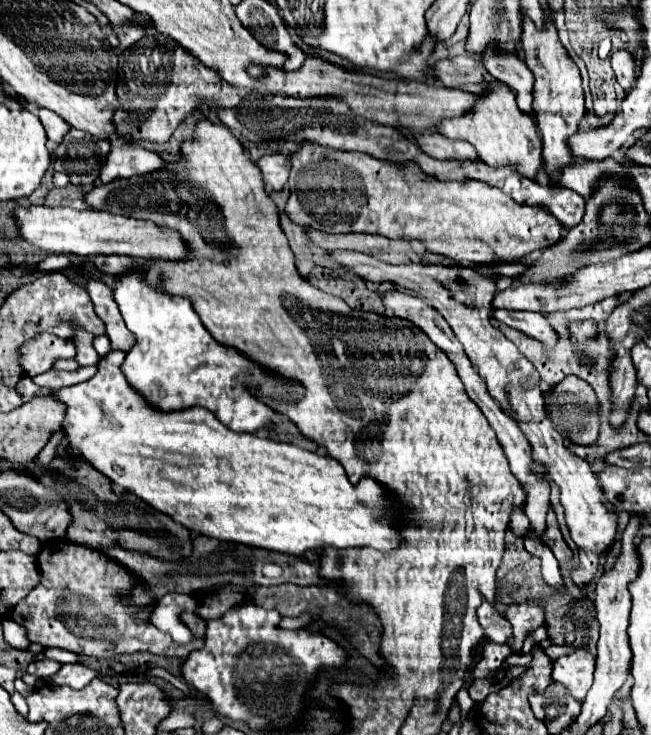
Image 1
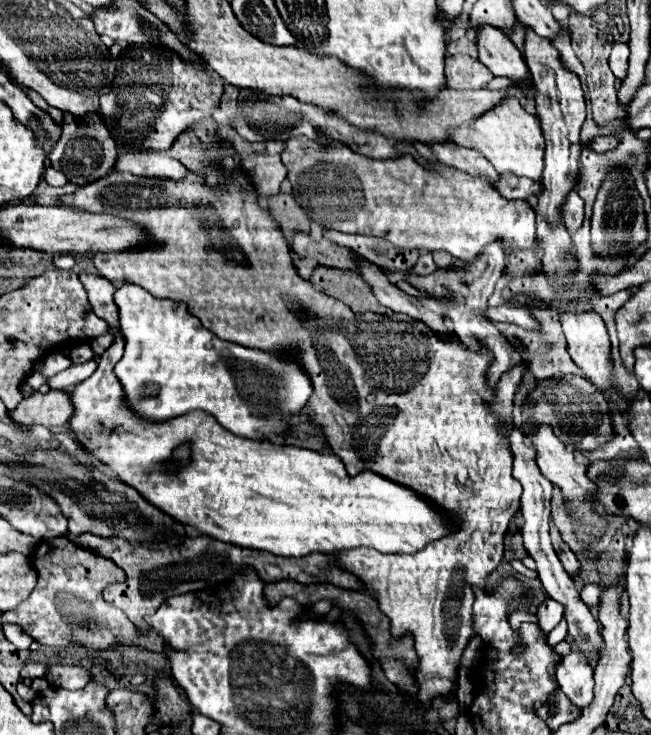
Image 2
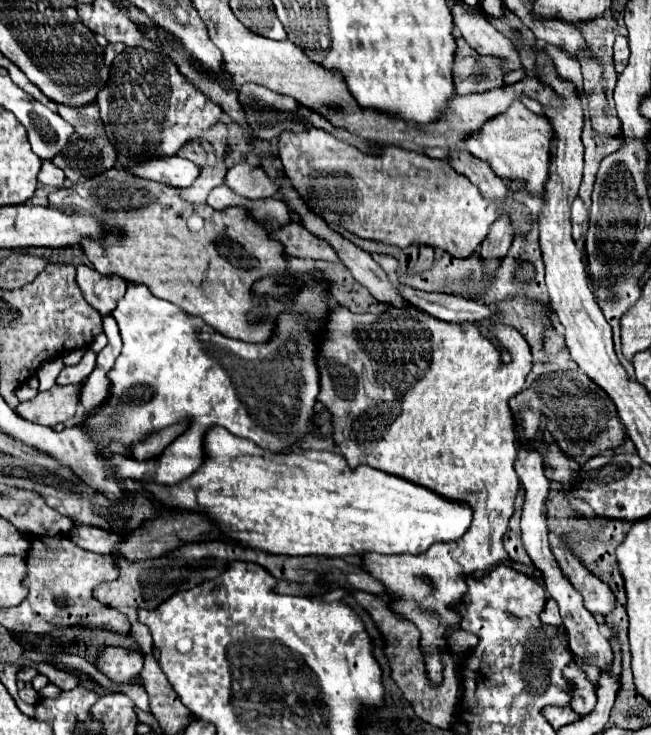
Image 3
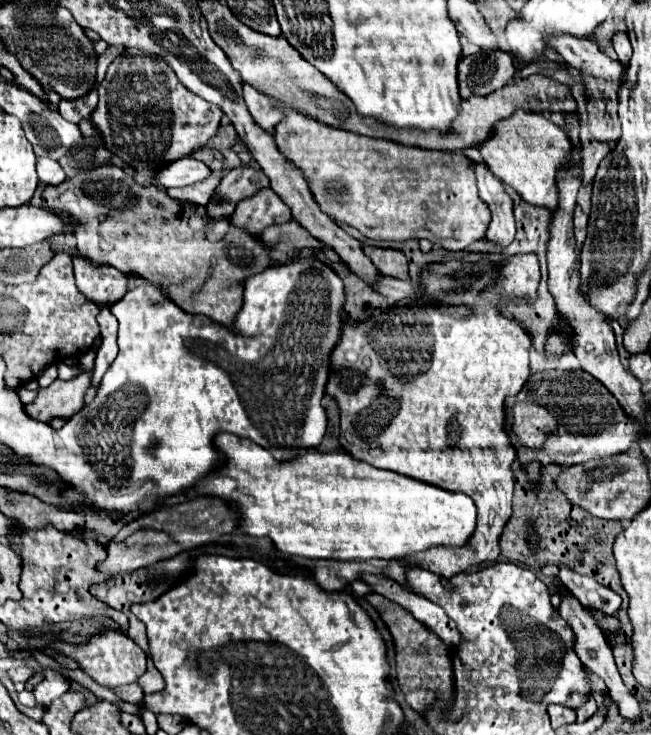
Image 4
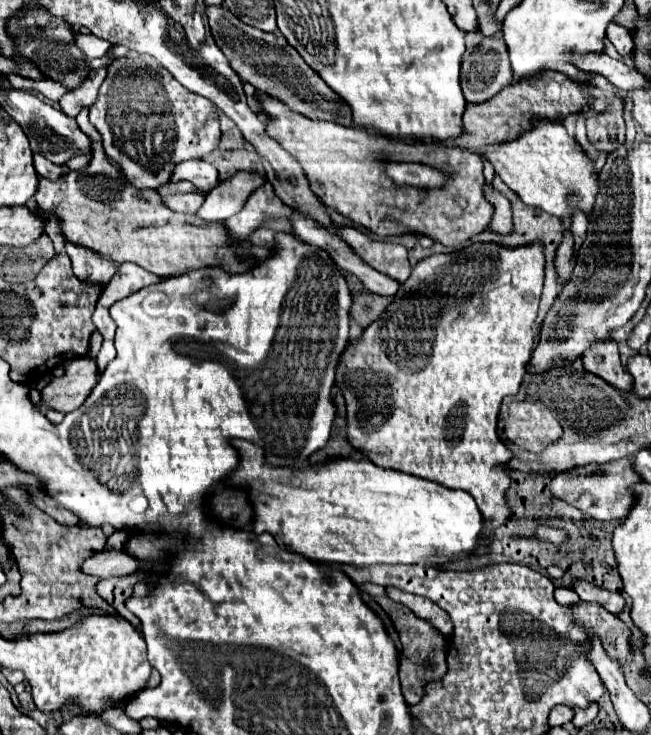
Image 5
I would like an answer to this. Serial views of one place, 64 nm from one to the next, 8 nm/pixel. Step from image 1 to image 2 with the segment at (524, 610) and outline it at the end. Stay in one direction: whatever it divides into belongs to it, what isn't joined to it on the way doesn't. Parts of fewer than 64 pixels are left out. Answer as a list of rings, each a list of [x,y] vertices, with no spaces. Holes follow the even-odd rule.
[[[516,610],[516,612],[512,612],[508,616],[508,622],[510,622],[510,626],[514,630],[518,630],[524,622],[538,622],[538,616],[536,616],[536,612],[520,612],[520,610]]]

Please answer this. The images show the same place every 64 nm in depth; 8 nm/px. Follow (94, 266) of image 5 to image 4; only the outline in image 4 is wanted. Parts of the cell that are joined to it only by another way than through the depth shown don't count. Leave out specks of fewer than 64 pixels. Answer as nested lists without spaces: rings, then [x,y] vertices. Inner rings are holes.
[[[74,258],[74,276],[86,298],[100,306],[110,306],[128,292],[126,276],[122,272],[106,266],[94,268],[92,262],[84,258]]]

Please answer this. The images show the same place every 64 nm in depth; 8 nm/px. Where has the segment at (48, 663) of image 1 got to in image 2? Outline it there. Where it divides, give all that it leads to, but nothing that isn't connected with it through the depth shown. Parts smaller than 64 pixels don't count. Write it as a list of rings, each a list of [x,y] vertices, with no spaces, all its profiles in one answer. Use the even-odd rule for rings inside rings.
[[[26,664],[21,670],[20,678],[22,680],[34,680],[38,676],[46,676],[46,672],[48,672],[48,666],[46,664]]]

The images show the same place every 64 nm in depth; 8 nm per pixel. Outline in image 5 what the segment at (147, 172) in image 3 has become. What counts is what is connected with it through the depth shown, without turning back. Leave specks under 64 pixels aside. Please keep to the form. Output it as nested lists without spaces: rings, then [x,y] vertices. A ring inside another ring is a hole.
[[[200,159],[178,162],[174,166],[172,176],[170,176],[170,182],[182,182],[182,180],[192,182],[196,188],[202,188],[206,192],[212,190],[214,186],[218,186],[220,183],[216,168],[212,164]]]

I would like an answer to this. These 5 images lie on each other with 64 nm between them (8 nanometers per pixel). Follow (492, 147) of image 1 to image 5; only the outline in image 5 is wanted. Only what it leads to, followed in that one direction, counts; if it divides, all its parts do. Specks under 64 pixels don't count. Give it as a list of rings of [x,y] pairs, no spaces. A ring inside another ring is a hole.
[[[532,120],[528,132],[522,132],[516,140],[502,142],[496,148],[488,148],[484,158],[494,166],[502,182],[528,206],[536,206],[562,220],[570,218],[576,210],[590,214],[594,208],[598,192],[598,176],[592,170],[594,162],[588,160],[580,144],[568,136],[562,124],[552,120]]]

